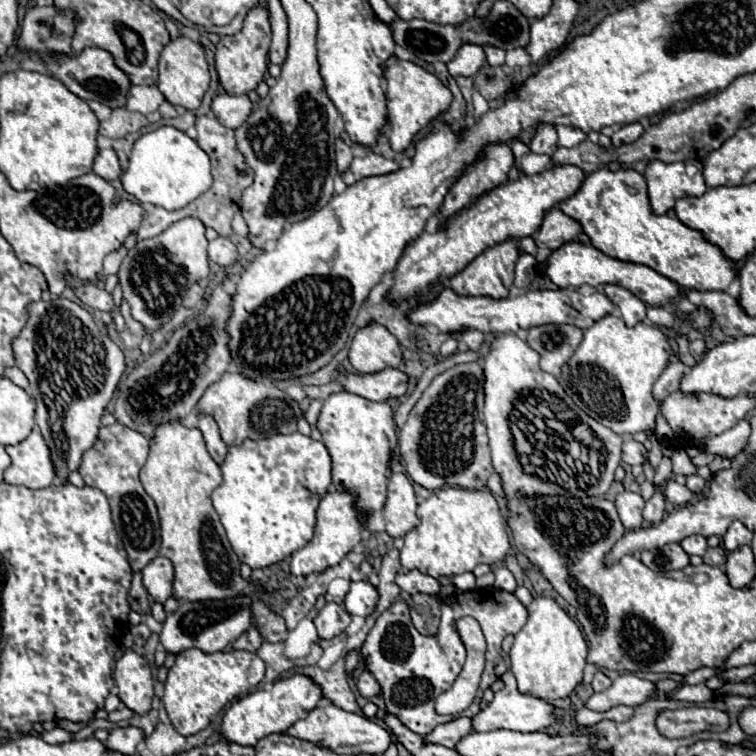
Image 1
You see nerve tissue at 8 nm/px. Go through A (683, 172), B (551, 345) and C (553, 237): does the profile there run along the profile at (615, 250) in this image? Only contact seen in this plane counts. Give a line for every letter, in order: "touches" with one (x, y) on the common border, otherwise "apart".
A: touches (648, 199)
B: apart
C: touches (570, 217)

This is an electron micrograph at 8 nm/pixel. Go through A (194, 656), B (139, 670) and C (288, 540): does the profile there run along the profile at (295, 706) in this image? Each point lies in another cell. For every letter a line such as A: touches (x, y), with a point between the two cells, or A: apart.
A: touches (237, 698)
B: apart
C: apart

